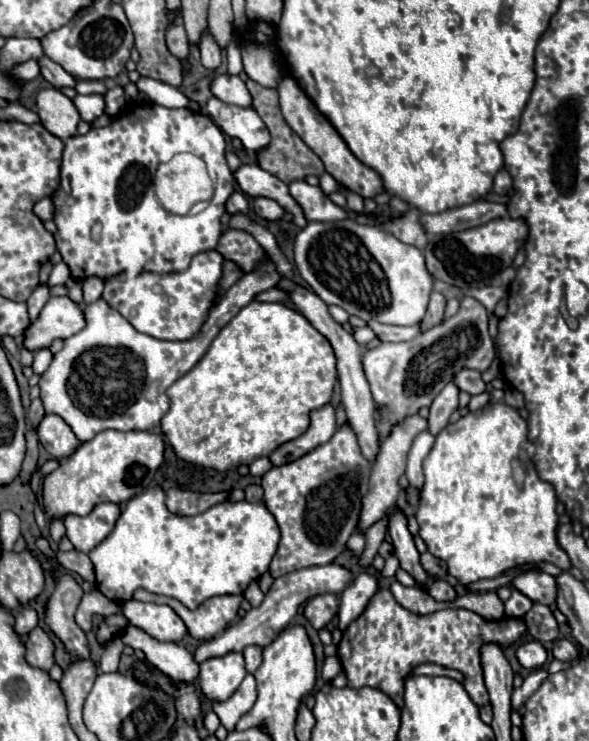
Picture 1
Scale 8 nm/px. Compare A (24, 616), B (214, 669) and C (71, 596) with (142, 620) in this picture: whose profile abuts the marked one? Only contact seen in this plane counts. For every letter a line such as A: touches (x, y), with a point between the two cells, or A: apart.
A: apart
B: apart
C: apart

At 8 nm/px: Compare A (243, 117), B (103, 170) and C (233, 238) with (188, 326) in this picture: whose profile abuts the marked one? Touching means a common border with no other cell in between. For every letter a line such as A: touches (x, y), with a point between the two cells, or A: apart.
A: apart
B: touches (128, 274)
C: touches (220, 253)

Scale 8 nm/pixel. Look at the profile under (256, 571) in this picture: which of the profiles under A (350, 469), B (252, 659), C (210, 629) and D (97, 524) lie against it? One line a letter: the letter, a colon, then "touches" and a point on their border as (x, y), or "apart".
A: touches (279, 532)
B: apart
C: touches (181, 602)
D: touches (107, 534)

